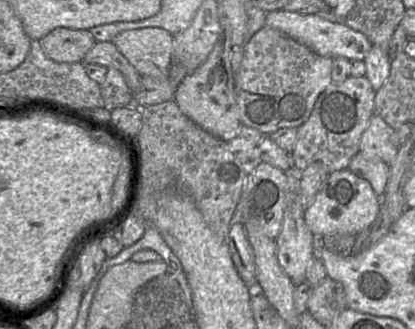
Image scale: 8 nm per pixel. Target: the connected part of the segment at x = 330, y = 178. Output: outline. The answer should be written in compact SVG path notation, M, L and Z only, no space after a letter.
M348 168L335 170L327 175L313 201L306 207L305 223L314 235L333 233L358 234L370 228L380 210L380 197L371 184Z

